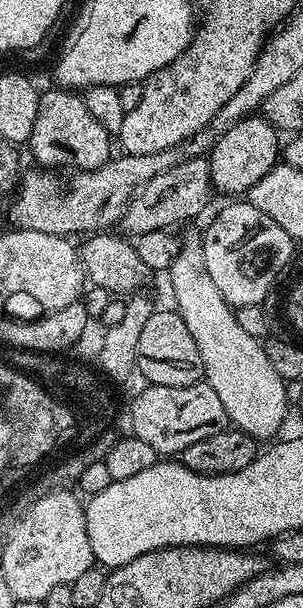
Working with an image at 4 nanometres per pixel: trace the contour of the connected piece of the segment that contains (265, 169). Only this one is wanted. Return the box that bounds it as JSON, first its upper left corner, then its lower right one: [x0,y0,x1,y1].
[208,114,280,197]

